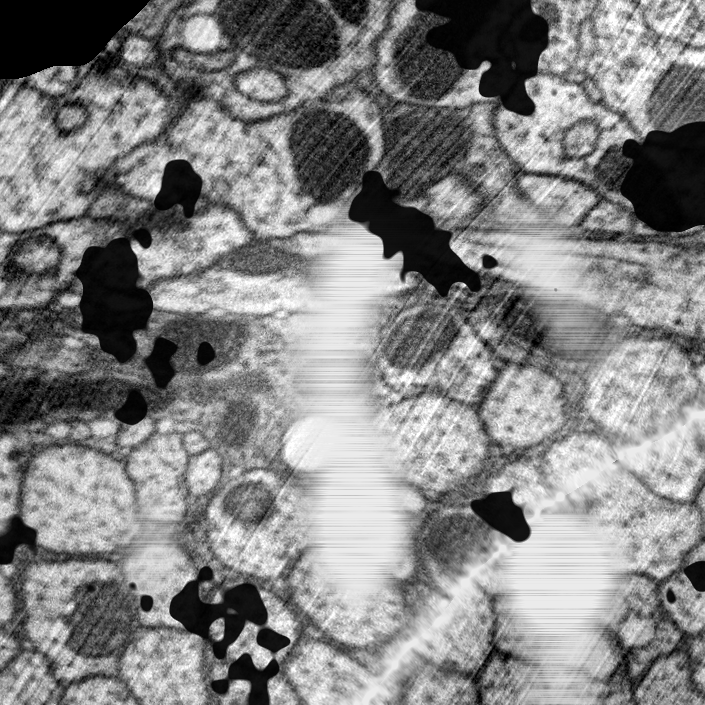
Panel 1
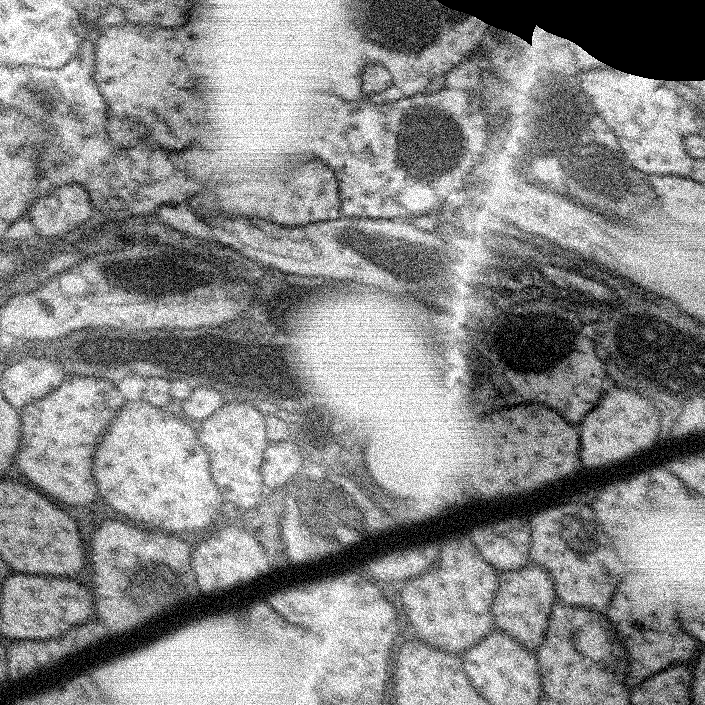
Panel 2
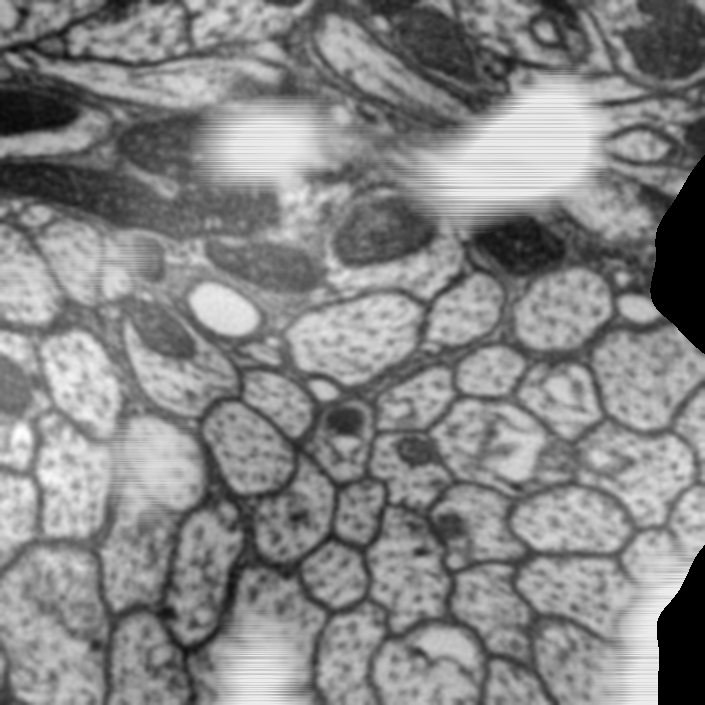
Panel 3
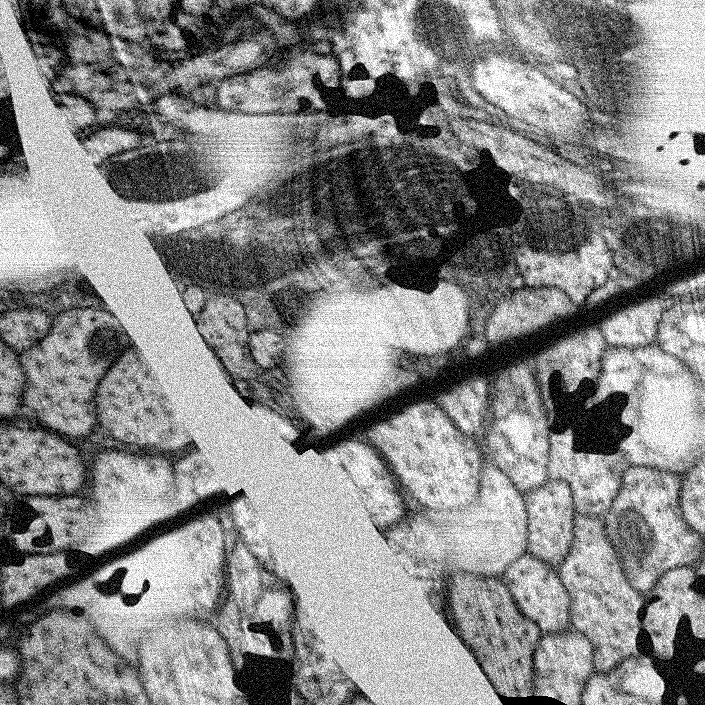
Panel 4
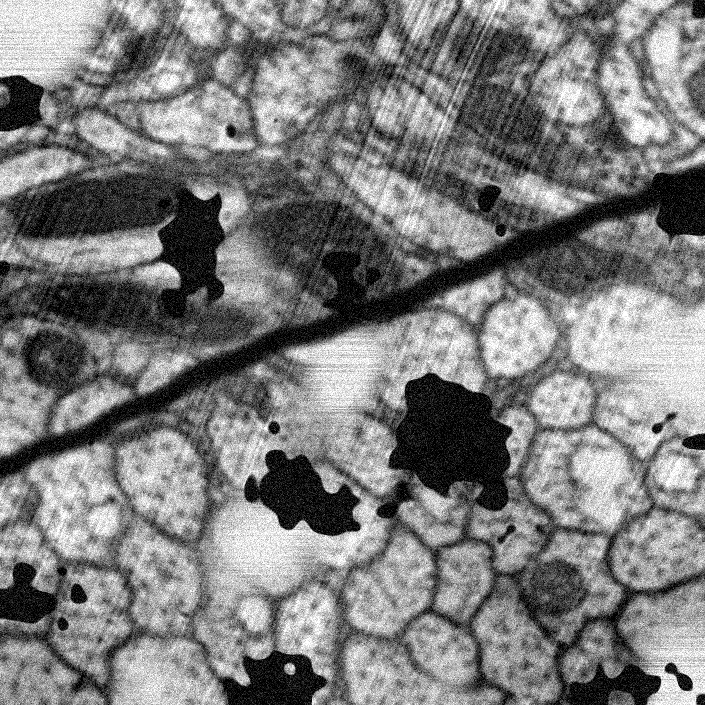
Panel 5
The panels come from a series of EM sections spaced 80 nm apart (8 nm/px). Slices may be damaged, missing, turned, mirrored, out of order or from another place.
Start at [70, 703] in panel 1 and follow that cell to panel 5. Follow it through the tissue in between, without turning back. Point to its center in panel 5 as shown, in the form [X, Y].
[91, 616]

